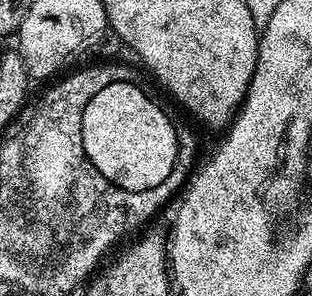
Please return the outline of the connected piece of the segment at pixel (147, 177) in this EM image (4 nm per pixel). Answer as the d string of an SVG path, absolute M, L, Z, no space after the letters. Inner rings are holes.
M112 85L112 89L104 89L104 93L100 93L100 97L96 97L96 101L92 101L92 105L88 105L88 117L84 117L84 141L88 141L88 153L92 153L92 161L96 161L96 165L100 165L100 169L104 169L104 174L118 187L123 189L144 189L147 185L155 187L156 181L160 181L160 177L164 177L164 173L168 173L168 165L174 164L176 126L173 119L168 118L158 105L155 100L144 101L144 97L140 97L140 93L136 93L136 89L128 89L128 85Z

